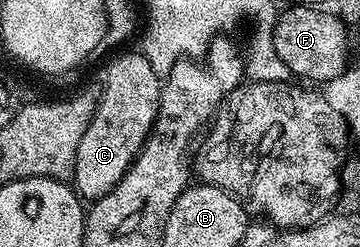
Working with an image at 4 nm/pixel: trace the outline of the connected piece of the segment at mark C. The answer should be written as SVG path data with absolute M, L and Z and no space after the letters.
M115 53L115 58L106 66L106 79L100 85L98 107L88 124L88 132L84 132L80 139L80 148L76 148L72 185L86 200L108 196L108 192L120 184L124 172L128 172L142 150L158 115L162 91L160 75L152 68L145 53L120 53Z

